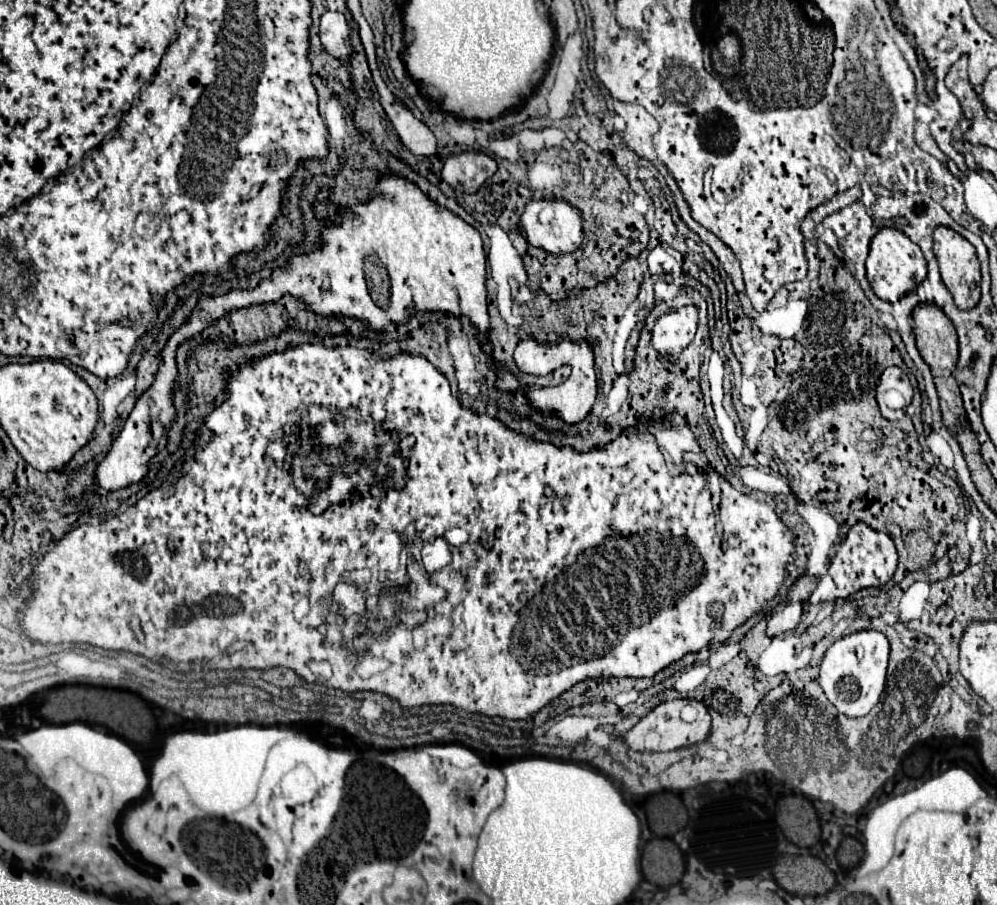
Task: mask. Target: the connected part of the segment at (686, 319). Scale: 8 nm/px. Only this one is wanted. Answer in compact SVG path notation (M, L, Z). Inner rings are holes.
M671 306L663 310L651 330L651 348L673 362L691 342L697 332L697 306Z

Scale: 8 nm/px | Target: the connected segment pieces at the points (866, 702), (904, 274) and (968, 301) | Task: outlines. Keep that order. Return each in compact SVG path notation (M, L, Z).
M861 630L837 640L821 662L819 686L823 688L829 702L845 716L857 718L869 714L869 710L881 700L885 690L887 676L887 660L889 660L889 642L883 632L877 630Z
M881 228L871 238L865 268L873 292L887 302L897 302L903 294L907 294L907 290L913 290L915 284L919 284L927 276L927 262L923 258L921 248L897 228Z
M937 226L933 230L933 250L939 262L939 270L941 270L941 278L945 282L945 286L949 288L949 292L955 298L955 304L961 310L969 310L973 306L977 306L979 298L981 298L981 272L979 272L979 260L977 260L977 252L975 246L965 240L961 234L957 234L955 230L947 228L947 226Z

